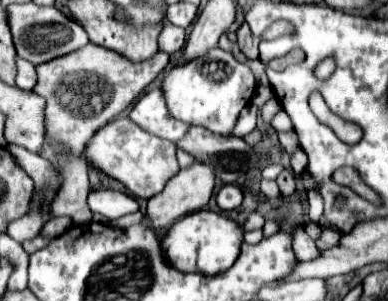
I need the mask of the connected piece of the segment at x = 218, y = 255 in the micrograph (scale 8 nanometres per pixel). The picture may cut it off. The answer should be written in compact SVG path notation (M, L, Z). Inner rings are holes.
M197 211L175 221L167 235L161 239L163 255L171 267L181 273L203 273L217 275L227 271L241 253L243 229L235 221L217 215L213 211Z

